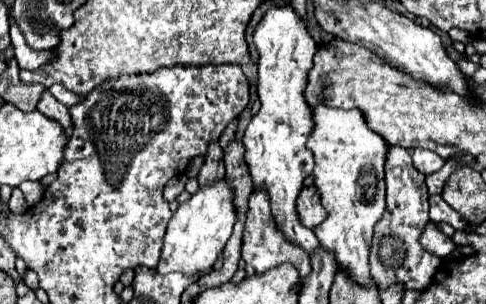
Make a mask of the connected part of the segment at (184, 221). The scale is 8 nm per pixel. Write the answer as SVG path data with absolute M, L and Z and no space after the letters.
M225 180L199 188L187 202L179 204L179 210L173 214L163 238L161 260L157 264L159 274L183 272L185 276L195 278L195 274L207 274L213 270L219 254L223 252L235 224L235 206L233 190Z

